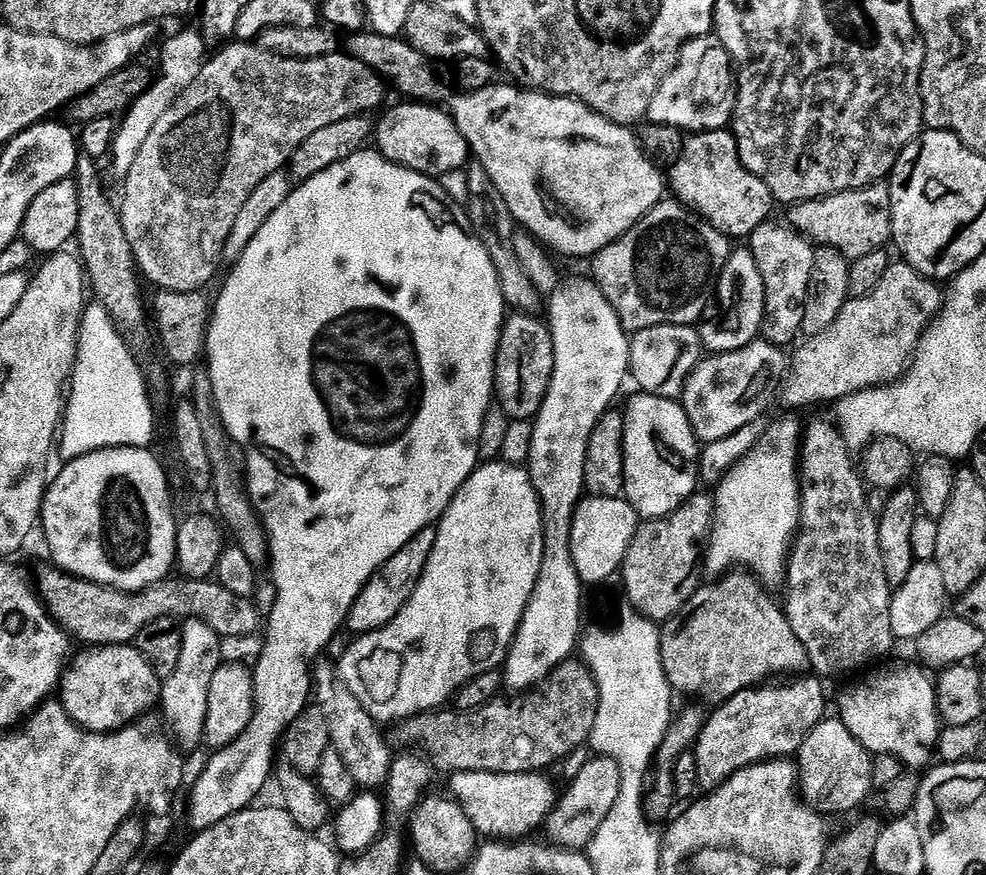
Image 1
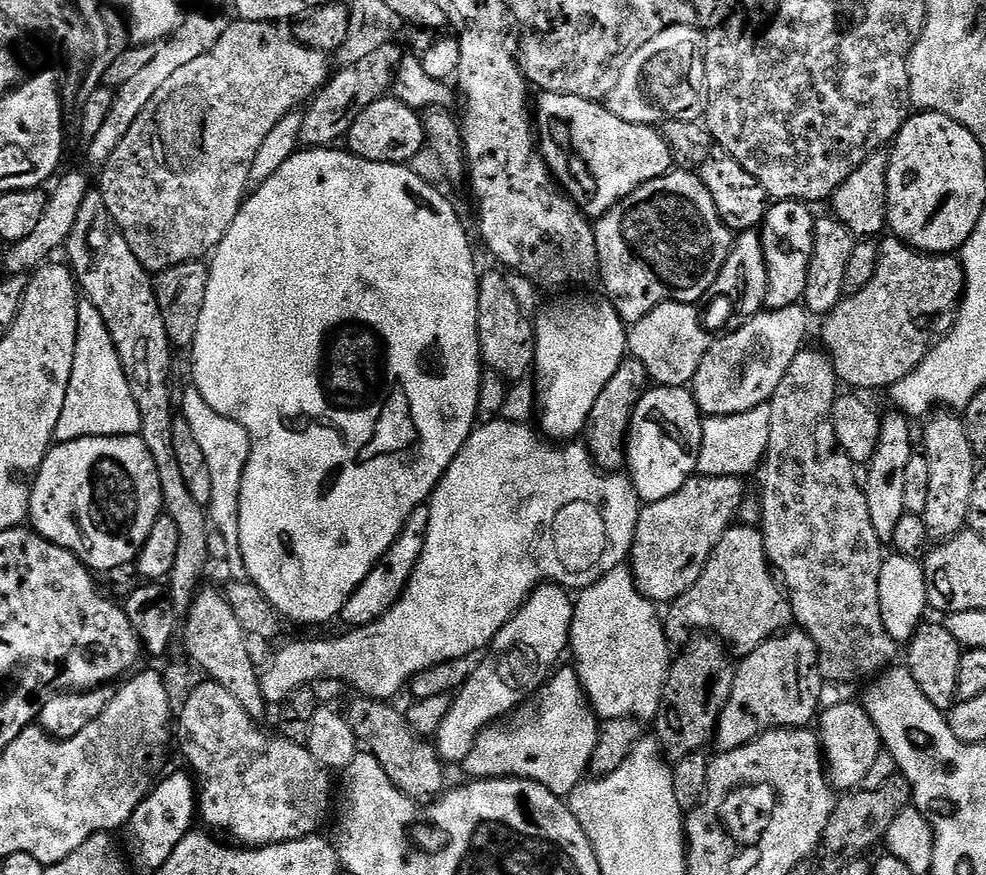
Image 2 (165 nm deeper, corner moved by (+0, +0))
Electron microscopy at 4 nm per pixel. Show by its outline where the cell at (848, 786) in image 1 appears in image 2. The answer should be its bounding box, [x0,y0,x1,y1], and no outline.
[818,702,884,792]

